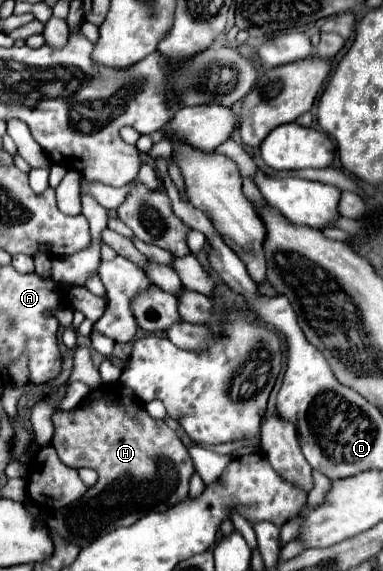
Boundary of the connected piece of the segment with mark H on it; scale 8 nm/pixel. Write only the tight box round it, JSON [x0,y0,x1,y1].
[46,381,194,547]

